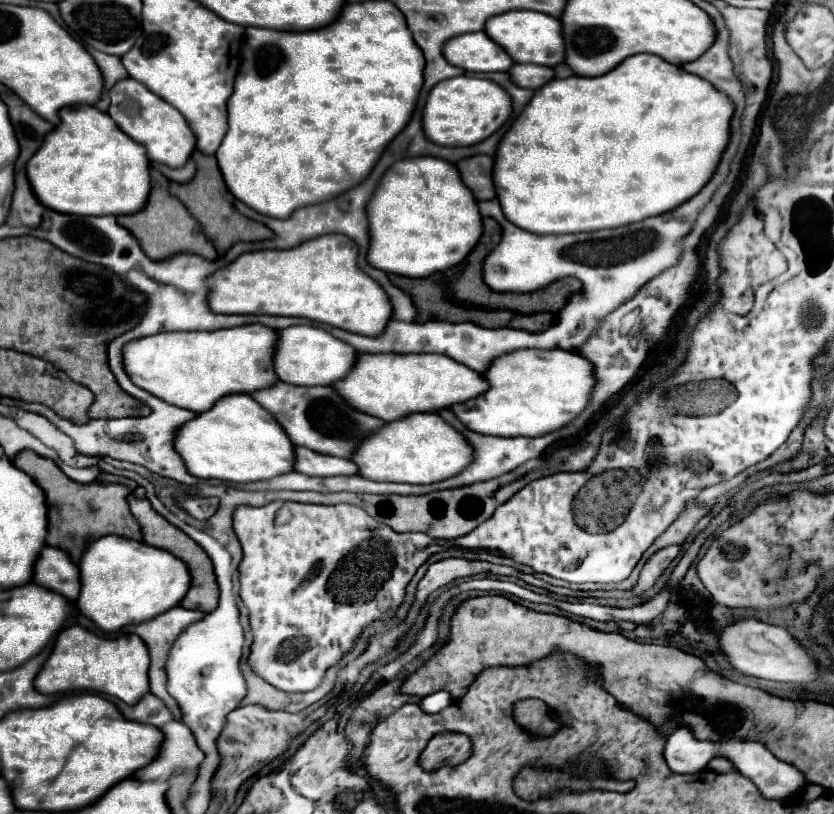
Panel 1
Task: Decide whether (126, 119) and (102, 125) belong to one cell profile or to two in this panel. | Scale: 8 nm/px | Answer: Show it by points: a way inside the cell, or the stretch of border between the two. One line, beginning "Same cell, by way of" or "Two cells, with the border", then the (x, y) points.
Two cells, with the border (107, 112), (124, 134), (127, 134), (132, 140), (146, 147), (146, 154), (151, 164)

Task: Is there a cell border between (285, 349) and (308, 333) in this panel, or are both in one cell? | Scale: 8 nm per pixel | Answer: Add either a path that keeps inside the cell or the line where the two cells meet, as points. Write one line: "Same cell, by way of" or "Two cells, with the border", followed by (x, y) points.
Same cell, by way of (288, 342)

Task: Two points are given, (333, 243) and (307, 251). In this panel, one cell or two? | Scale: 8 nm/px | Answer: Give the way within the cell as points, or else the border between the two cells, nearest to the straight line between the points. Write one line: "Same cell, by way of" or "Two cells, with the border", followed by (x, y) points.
Same cell, by way of (325, 241)

